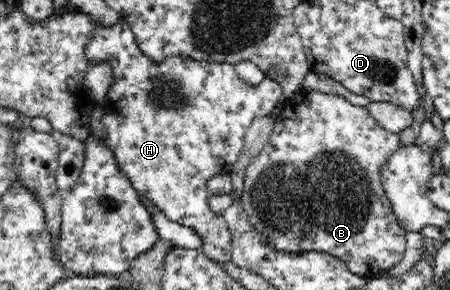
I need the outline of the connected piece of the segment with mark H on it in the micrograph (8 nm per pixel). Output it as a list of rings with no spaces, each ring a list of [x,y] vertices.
[[[122,18],[109,27],[99,25],[85,48],[85,55],[89,64],[107,62],[111,68],[113,81],[101,102],[107,107],[101,121],[107,134],[105,144],[112,149],[118,169],[132,181],[137,194],[152,201],[168,220],[194,228],[204,238],[202,250],[205,256],[219,265],[230,262],[232,235],[223,216],[216,216],[210,209],[207,182],[211,176],[228,172],[235,164],[243,150],[243,138],[250,123],[273,112],[276,104],[284,99],[283,88],[272,79],[264,79],[256,86],[246,84],[236,74],[233,64],[181,56],[154,62],[140,50],[132,29]]]

